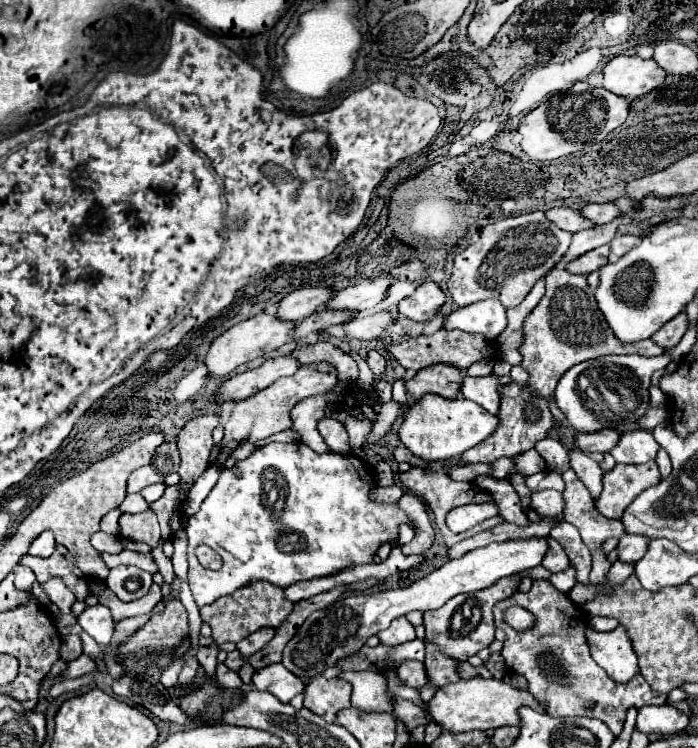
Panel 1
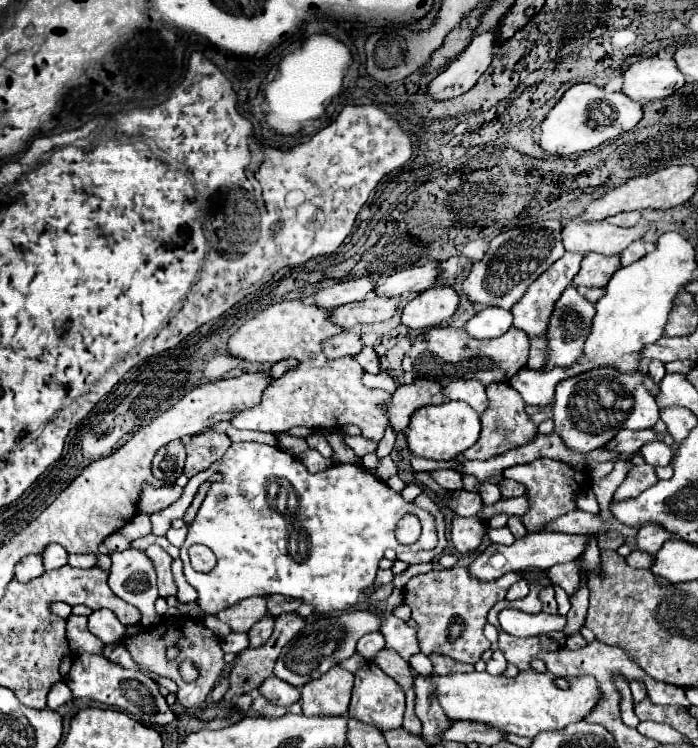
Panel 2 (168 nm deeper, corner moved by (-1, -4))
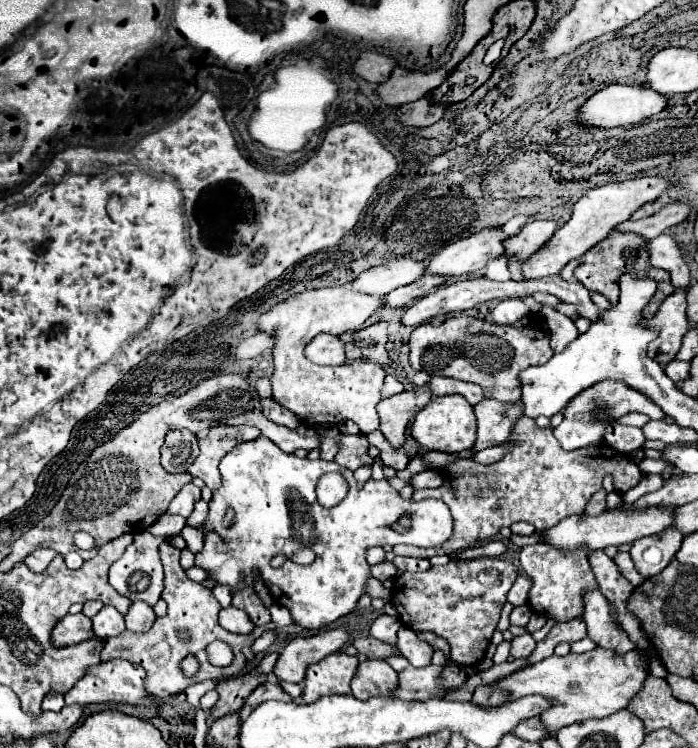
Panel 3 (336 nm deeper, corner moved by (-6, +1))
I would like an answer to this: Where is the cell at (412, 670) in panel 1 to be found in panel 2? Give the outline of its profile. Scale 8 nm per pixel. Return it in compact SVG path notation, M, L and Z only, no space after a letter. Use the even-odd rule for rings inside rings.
M383 648L383 650L375 656L373 662L375 662L385 674L389 674L389 676L401 686L401 690L409 690L409 688L413 688L413 680L415 680L415 676L411 674L409 664L407 664L399 654L395 654L395 650L387 650L387 648Z

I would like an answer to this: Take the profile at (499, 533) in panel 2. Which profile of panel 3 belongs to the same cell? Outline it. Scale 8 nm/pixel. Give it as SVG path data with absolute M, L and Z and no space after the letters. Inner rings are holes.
M546 543L522 547L520 563L532 581L532 589L528 593L530 609L556 623L580 619L584 613L584 591L598 587L596 575L592 573L592 567L588 563L590 553L590 549L576 549L576 553L560 553L560 549L552 549L552 545Z

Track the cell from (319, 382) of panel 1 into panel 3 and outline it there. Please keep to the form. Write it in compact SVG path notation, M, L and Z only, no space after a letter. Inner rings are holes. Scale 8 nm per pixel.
M346 285L324 287L298 293L264 313L258 321L260 331L274 335L274 371L270 377L272 397L296 413L298 419L308 423L340 423L354 421L362 433L378 429L376 405L380 401L380 389L386 371L368 361L350 361L340 367L320 367L308 363L304 347L320 333L341 335L357 331L378 309L386 305L384 297L374 297L368 293L354 291Z

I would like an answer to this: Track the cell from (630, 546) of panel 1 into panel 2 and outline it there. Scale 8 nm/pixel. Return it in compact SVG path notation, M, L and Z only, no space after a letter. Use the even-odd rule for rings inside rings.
M643 526L639 530L639 534L635 536L635 546L637 546L637 550L641 550L645 554L655 554L663 546L663 542L669 538L671 538L671 534L661 526Z

